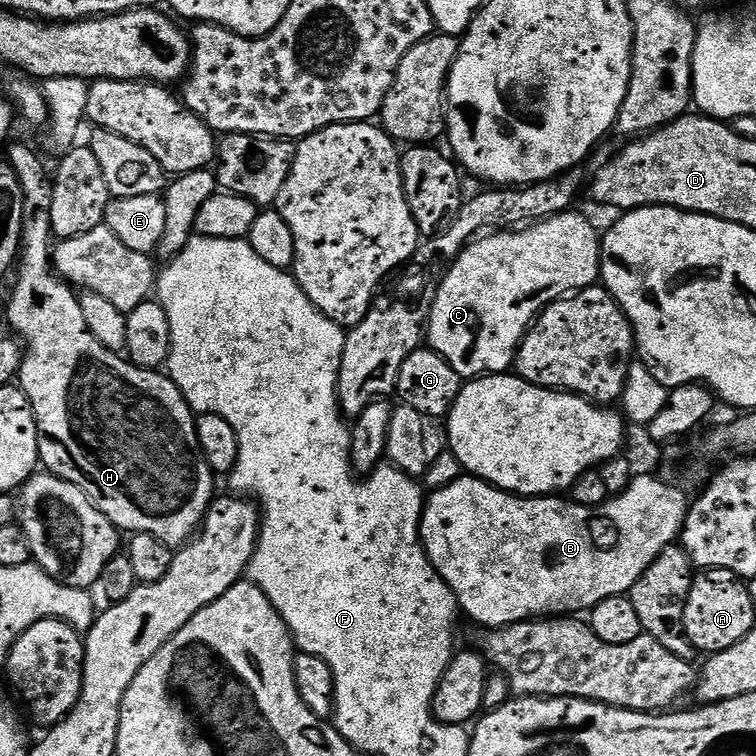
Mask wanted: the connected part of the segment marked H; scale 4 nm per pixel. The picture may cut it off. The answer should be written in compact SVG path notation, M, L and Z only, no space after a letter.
M14 144L7 149L6 162L18 174L22 186L24 235L15 273L16 285L11 285L6 307L8 324L24 345L18 387L26 394L36 419L40 464L48 467L45 469L51 475L81 488L121 533L154 534L154 538L166 542L172 549L179 549L196 535L214 499L214 473L202 455L202 446L198 446L197 413L193 412L171 376L155 368L139 368L121 353L106 350L106 346L90 334L79 295L73 285L56 275L52 262L54 237L50 226L50 204L53 177L50 168L30 145Z

